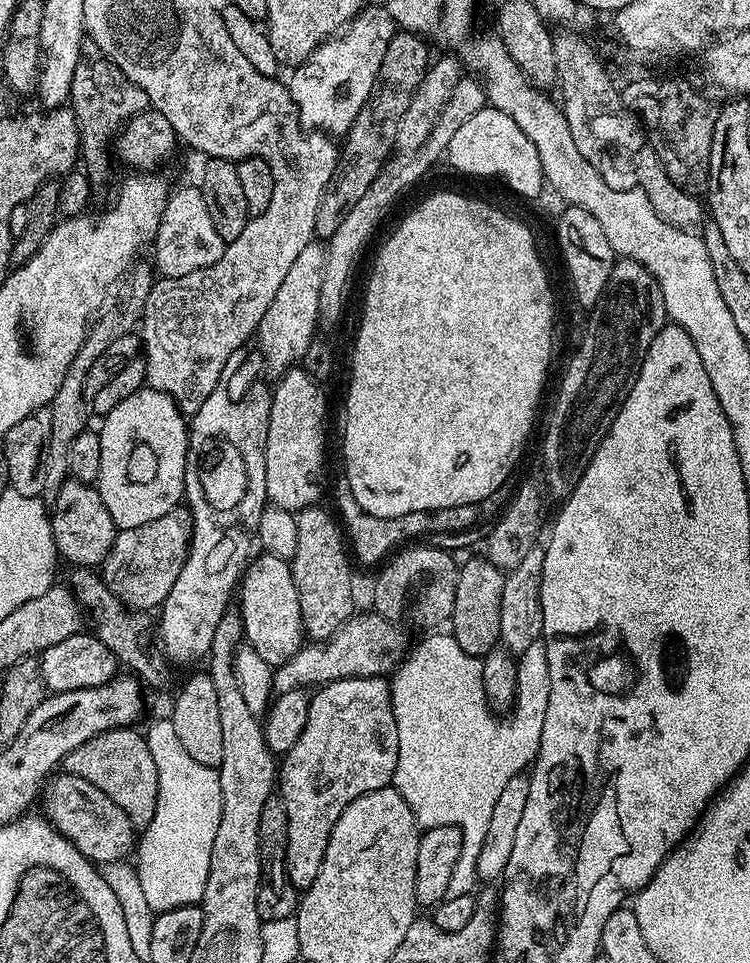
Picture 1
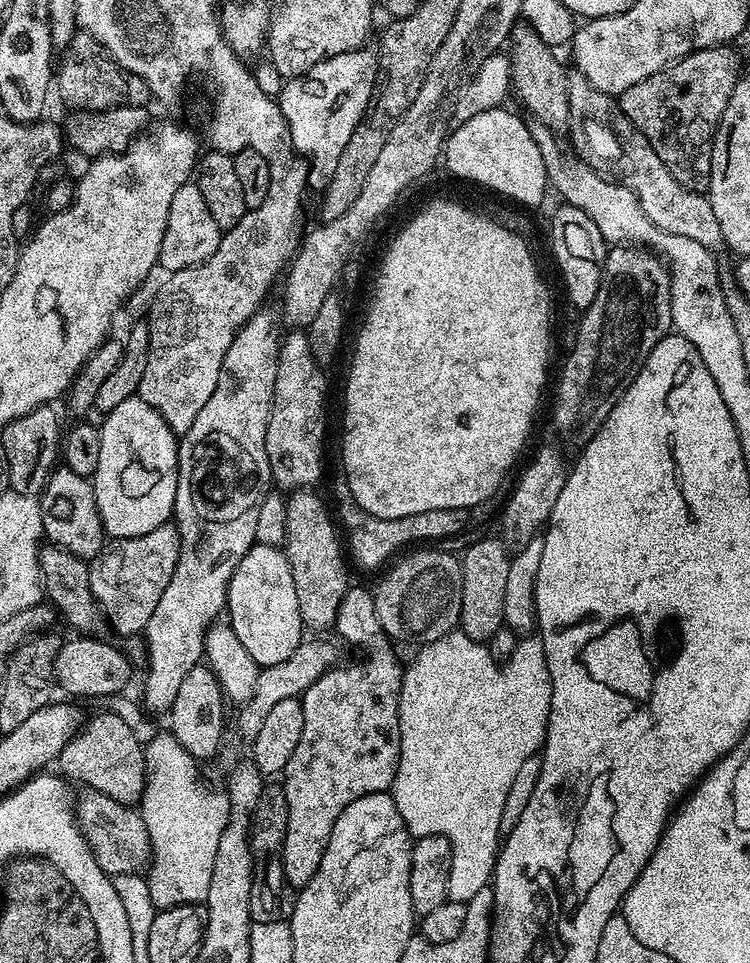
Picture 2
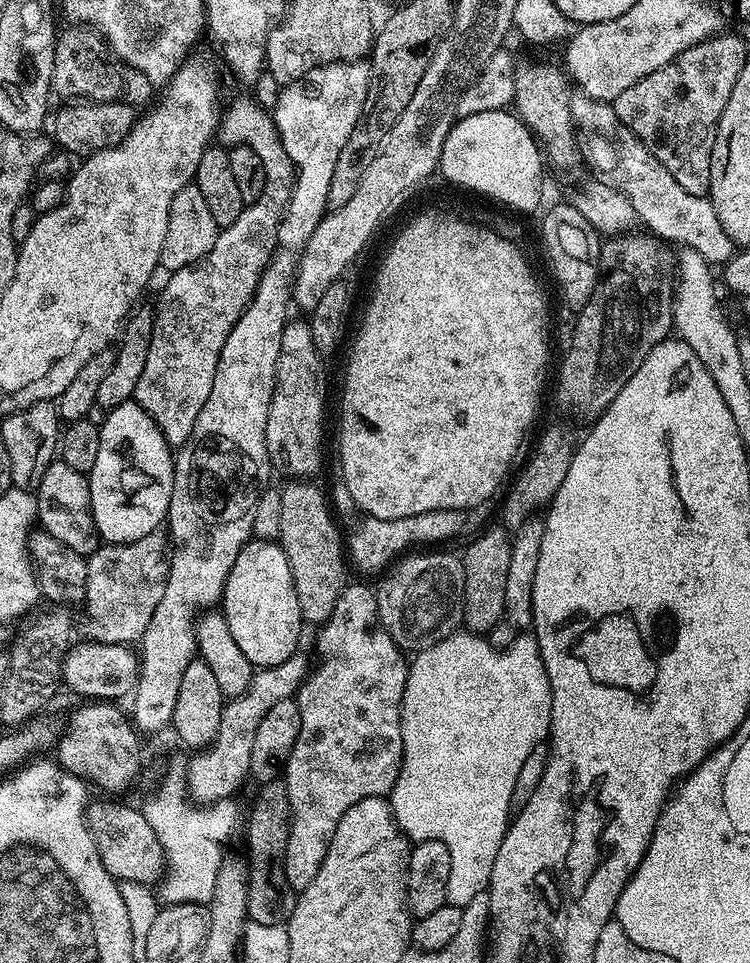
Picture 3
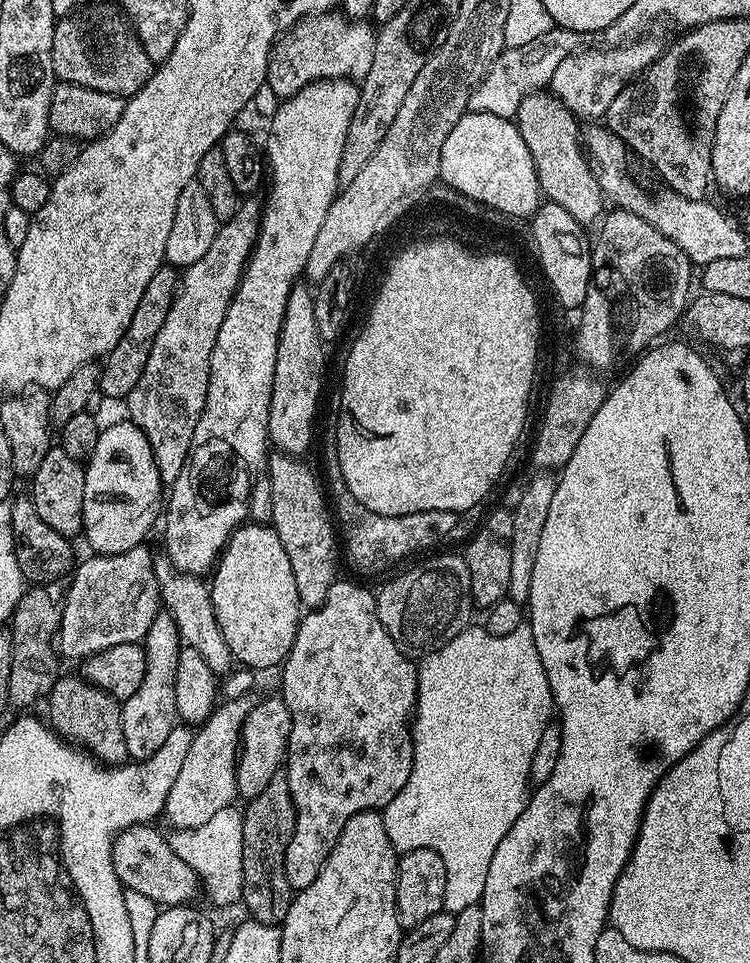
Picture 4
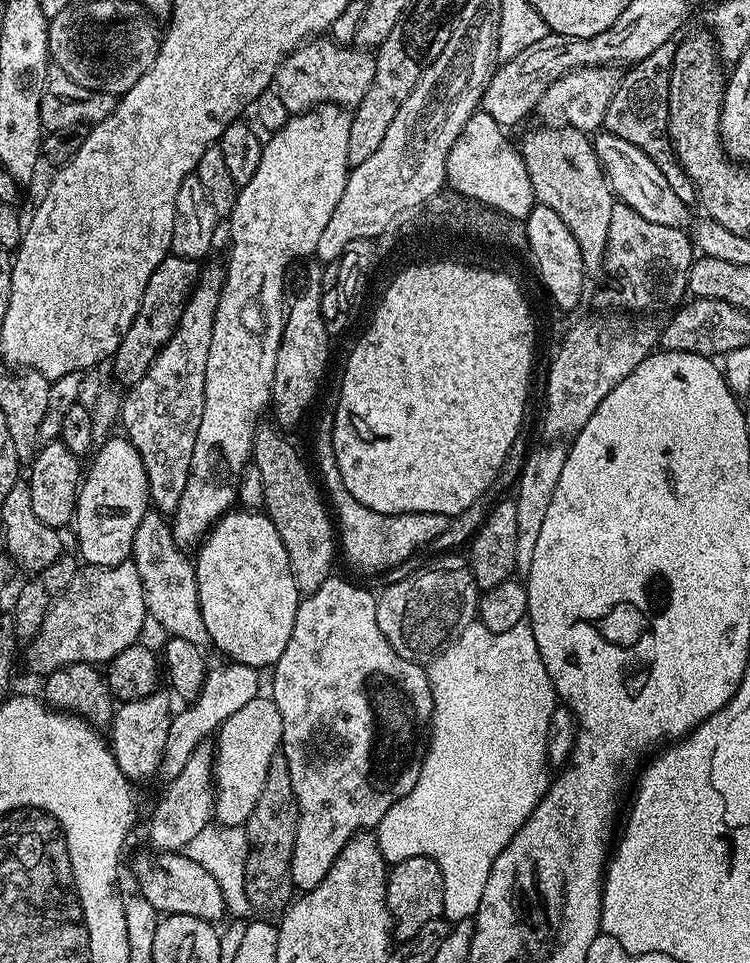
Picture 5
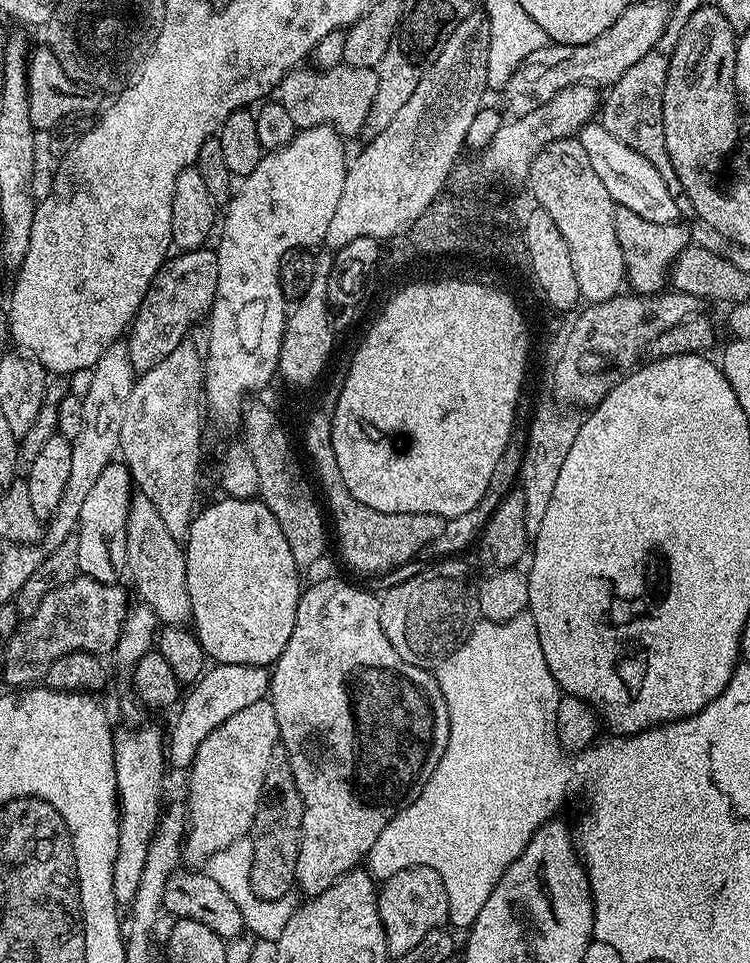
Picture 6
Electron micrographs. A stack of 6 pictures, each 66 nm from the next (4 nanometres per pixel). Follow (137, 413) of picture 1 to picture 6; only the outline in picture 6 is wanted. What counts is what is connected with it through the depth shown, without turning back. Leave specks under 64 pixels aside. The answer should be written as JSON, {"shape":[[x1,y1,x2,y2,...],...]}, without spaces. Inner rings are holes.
{"shape":[[107,464,102,474,98,474,86,502,82,502,78,531,74,536,78,542,79,575,90,576,103,584,117,583,116,560,126,550,126,522,133,495,134,485,127,464],[112,556,116,556,116,560]]}

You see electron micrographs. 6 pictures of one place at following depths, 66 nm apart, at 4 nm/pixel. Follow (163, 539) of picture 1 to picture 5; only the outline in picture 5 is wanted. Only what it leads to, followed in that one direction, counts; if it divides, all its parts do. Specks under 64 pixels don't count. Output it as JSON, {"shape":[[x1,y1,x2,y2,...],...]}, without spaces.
{"shape":[[131,562,113,568,80,566,63,585,42,626,31,637,32,649,25,654,24,660,29,670,37,672,40,678,63,664,104,666,141,639,140,631,144,628,144,620,148,619,142,578,138,578,138,570]]}

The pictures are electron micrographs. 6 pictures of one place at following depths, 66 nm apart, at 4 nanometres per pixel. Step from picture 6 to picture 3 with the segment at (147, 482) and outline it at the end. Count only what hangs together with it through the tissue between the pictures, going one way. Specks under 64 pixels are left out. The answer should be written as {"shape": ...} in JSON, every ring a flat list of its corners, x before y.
{"shape":[[238,100,222,116,223,131,228,131,229,145,248,144,262,158,262,166,266,166,266,186,262,186,262,194,253,204,247,205,238,214,230,226,219,229,216,233,214,246,196,264,186,266,182,270,171,273,167,277,164,289,160,292,160,301,154,304,154,330,150,338,150,350,146,354,146,366,142,370,142,378,138,378,135,402,142,406,162,430,166,442,170,446,185,444,194,430,194,422,206,406,206,398,210,398,210,386,214,386,214,370,218,370,218,354,222,354,222,346,226,338,244,312,265,266,276,250,276,227,280,224,280,217,288,207,288,200,292,197,294,183,294,169,286,150,276,133,276,123,267,111,263,112,252,100]]}

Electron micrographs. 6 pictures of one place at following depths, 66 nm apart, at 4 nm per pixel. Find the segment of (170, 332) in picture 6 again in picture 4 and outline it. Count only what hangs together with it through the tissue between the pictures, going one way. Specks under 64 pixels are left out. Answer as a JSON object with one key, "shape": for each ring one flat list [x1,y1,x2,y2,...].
{"shape":[[162,266,154,274,154,278,150,278,150,283,146,285,146,291,142,293,142,299,138,302,138,310,134,310,134,318,130,318,130,326,126,326,122,338,118,338,118,346,114,346,114,350,110,350,100,364,98,392,101,397,104,395,109,396,112,400,123,401,130,394,130,390,134,390,134,386,138,386,138,378,142,378,142,370,146,370,146,358,150,358,154,338,158,334,158,330,162,330,162,322,166,322,166,314,170,314,170,306,176,297,177,287,178,272,171,266]]}

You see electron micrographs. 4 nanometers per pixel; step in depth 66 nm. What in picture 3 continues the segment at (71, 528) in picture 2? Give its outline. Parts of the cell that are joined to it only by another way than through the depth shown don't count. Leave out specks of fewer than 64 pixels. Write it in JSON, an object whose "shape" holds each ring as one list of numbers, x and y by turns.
{"shape":[[57,458,50,466,46,466,46,474,42,474,42,482,35,488,34,495,37,504,38,524,43,531,54,534,54,538,58,538,58,542,70,546,70,550,78,550,78,554,82,554,86,558,101,547,102,541,96,535,94,526,94,514,90,510,90,486,85,473,73,470,71,466,66,466,64,460]]}

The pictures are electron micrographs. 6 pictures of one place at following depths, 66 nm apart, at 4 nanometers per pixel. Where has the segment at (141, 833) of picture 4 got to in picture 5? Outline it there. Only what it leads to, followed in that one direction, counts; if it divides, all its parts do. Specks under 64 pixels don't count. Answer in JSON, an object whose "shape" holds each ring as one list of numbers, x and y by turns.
{"shape":[[140,852,132,860,132,872,140,883,139,895,154,908,157,914,190,914,209,922,220,922,226,916,222,890,218,890,218,880,207,870,202,870,186,854,180,852,160,852,160,864,152,856]]}

